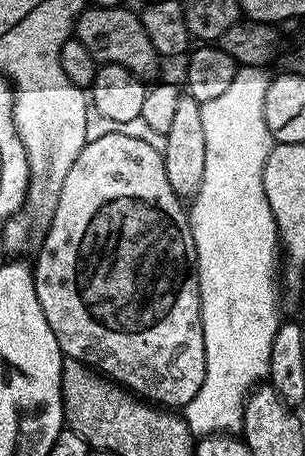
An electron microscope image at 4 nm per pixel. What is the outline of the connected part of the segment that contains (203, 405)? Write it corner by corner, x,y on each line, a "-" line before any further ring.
243,66
228,93
201,104
205,136
204,177
189,204
188,218
198,254
196,266
204,329
205,375
199,392
182,409
183,419
196,437
234,435
241,430
247,395
269,376
272,342
280,322
280,244
276,221
264,193
264,161
268,161
268,153
275,141
264,121
266,83
260,81
250,87
257,81
258,73
257,66

